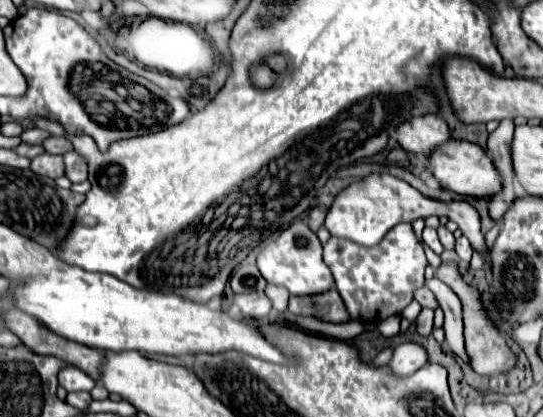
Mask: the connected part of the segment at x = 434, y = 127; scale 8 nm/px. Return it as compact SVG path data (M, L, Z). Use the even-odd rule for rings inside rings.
M413 116L397 128L399 144L419 156L429 154L429 150L447 142L451 136L447 122L441 116Z

